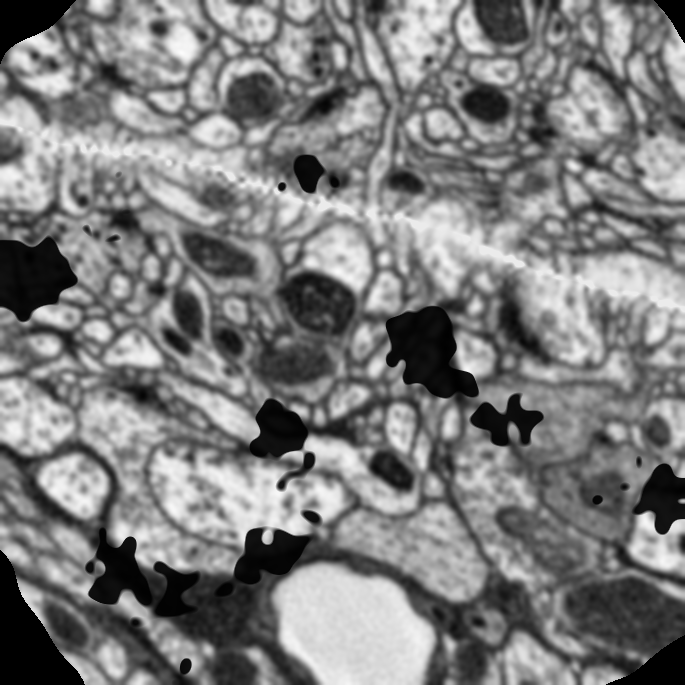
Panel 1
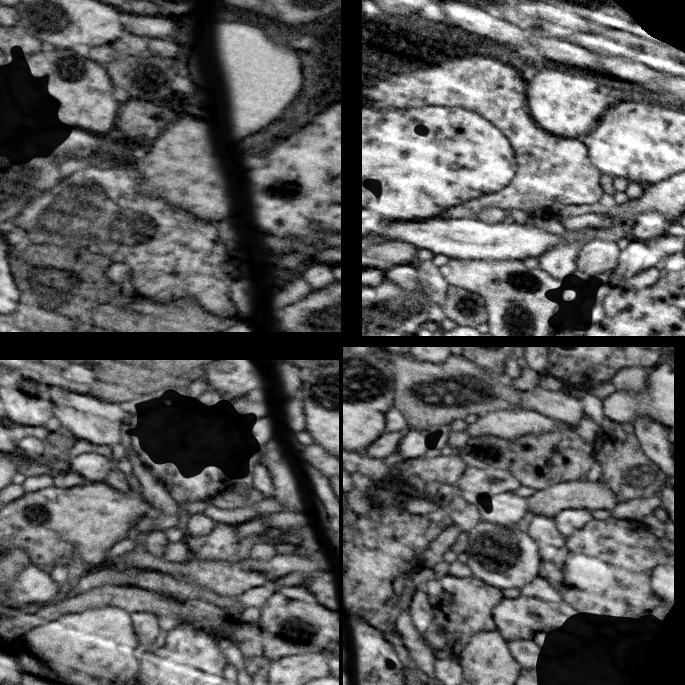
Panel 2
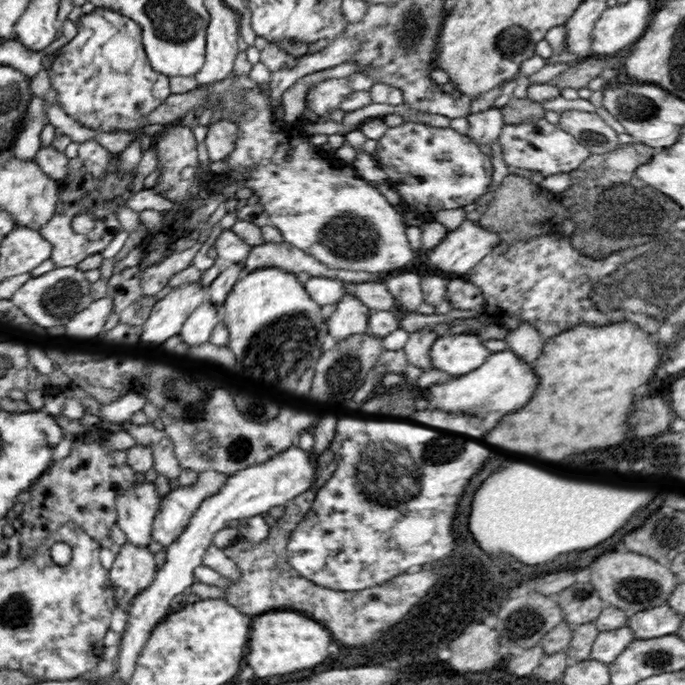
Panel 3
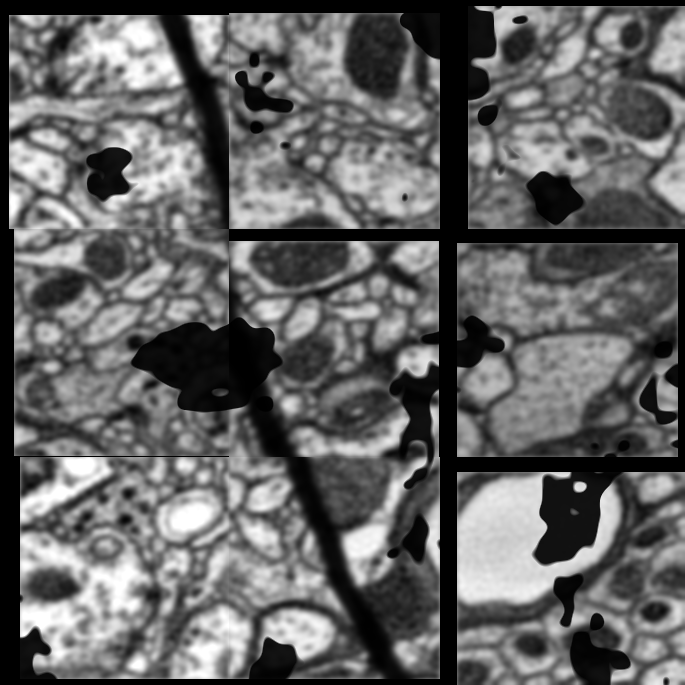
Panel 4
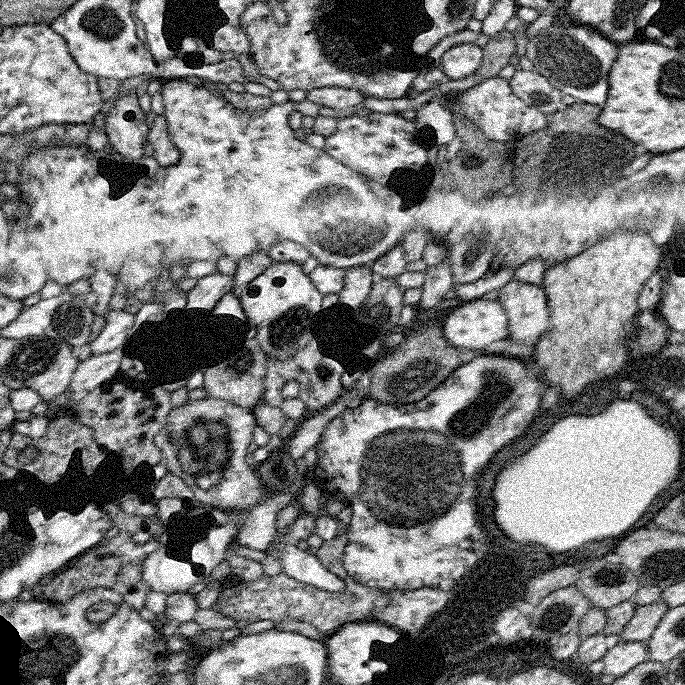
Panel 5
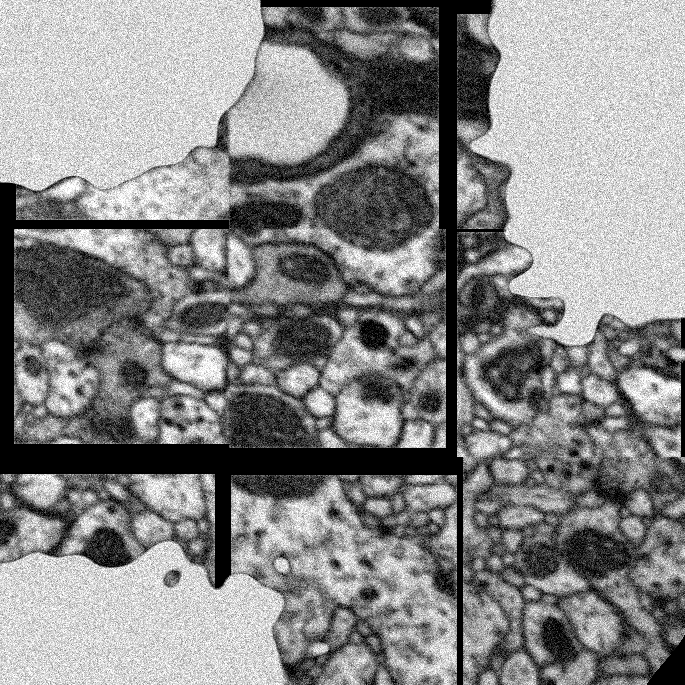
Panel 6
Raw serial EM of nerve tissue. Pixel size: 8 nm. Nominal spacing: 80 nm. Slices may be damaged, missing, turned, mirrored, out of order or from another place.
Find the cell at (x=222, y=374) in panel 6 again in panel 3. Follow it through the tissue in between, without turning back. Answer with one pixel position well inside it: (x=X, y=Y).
(x=463, y=249)

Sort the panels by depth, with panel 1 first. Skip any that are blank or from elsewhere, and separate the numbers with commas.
1, 2, 3, 4, 5, 6

